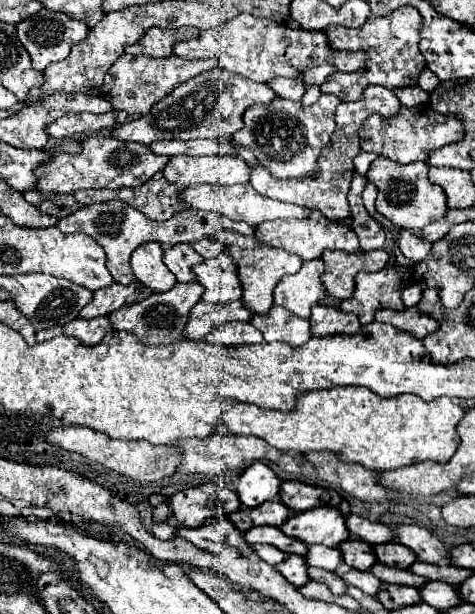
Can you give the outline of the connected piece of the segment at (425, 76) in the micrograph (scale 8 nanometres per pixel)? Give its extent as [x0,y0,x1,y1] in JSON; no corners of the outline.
[419,67,439,93]

